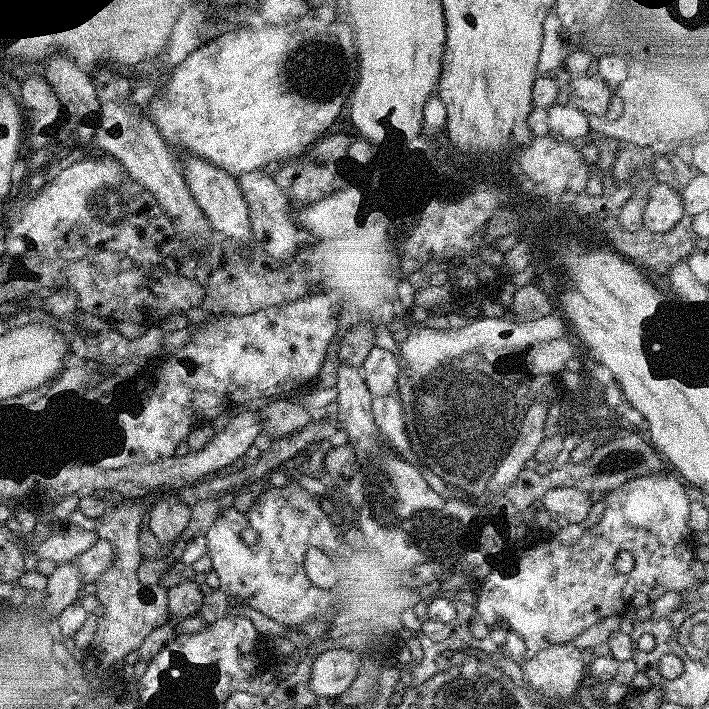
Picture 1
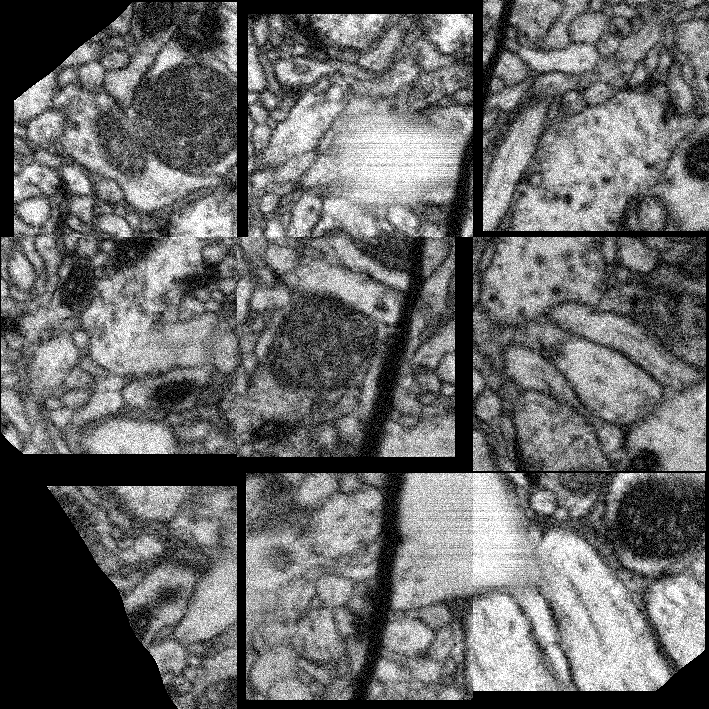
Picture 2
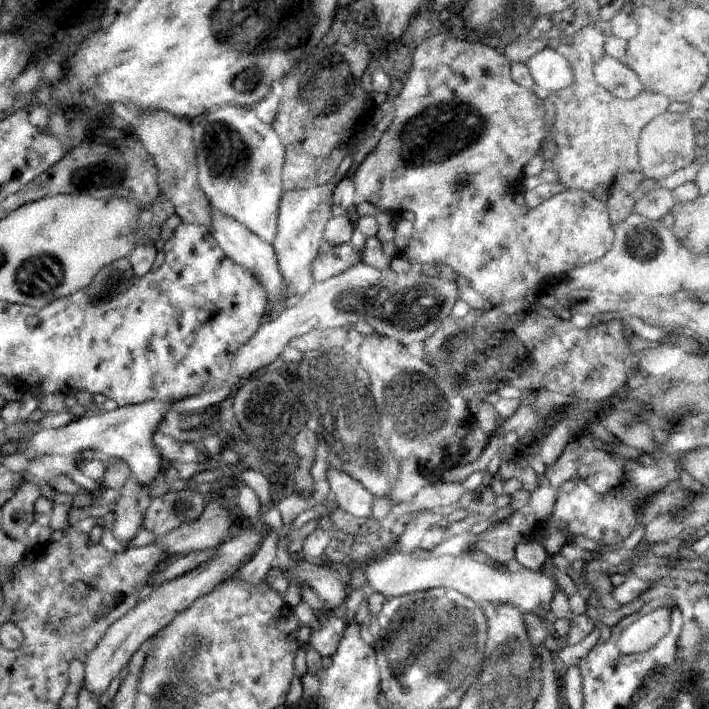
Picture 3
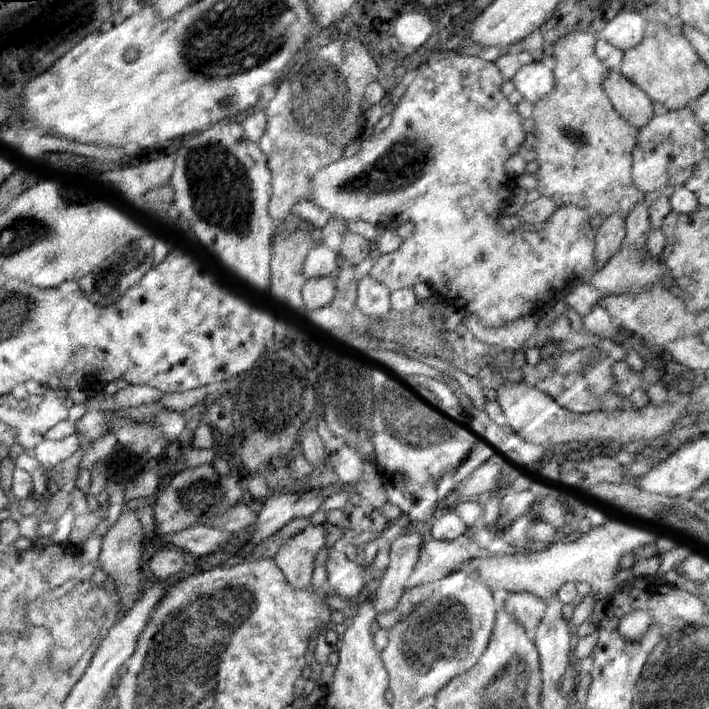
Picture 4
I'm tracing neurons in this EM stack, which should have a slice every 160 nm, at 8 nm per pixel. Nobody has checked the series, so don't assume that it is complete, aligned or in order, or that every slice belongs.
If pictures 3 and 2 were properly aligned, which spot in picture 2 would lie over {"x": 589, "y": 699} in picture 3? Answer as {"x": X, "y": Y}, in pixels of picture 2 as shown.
{"x": 32, "y": 170}

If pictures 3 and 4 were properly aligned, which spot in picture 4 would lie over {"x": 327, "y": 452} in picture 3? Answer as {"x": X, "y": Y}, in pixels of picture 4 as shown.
{"x": 335, "y": 438}

